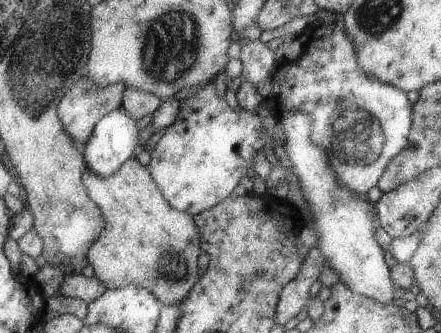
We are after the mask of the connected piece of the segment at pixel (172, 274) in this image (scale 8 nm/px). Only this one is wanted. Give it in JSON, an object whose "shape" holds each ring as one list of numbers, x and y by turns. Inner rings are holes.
{"shape":[[137,158,127,161,111,177,99,177,88,169,84,181,91,201,95,201,106,217,106,232,103,237,94,241,88,253,88,263,94,269,94,275,109,290,136,285,150,289,163,305,179,305,184,302,201,277,199,255,203,253,202,233,194,220,194,215,175,210,163,195,148,166,141,165]]}

